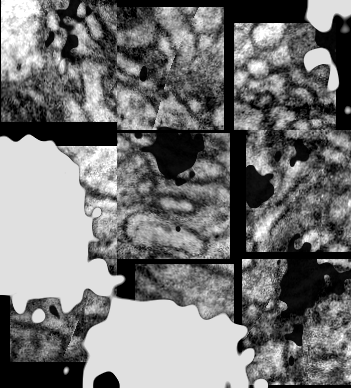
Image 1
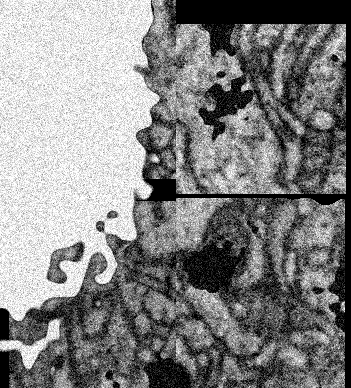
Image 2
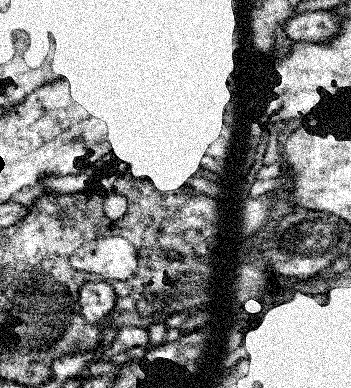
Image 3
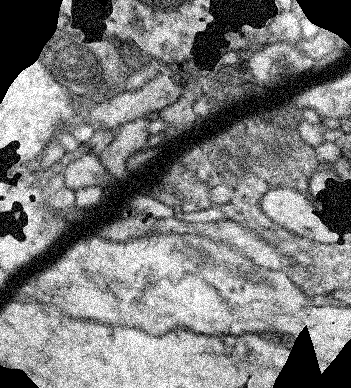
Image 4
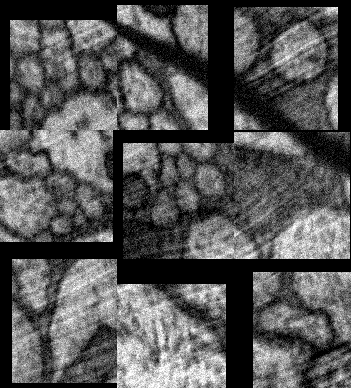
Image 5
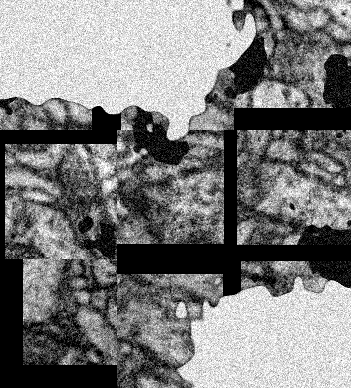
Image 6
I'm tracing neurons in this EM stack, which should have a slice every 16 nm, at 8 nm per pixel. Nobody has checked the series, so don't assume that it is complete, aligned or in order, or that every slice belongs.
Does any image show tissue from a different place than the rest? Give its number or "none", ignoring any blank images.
5

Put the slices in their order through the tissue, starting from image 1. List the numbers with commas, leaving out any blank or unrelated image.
1, 4, 6, 2, 3

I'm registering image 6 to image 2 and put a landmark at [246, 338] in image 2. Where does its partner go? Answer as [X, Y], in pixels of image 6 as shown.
[102, 158]

